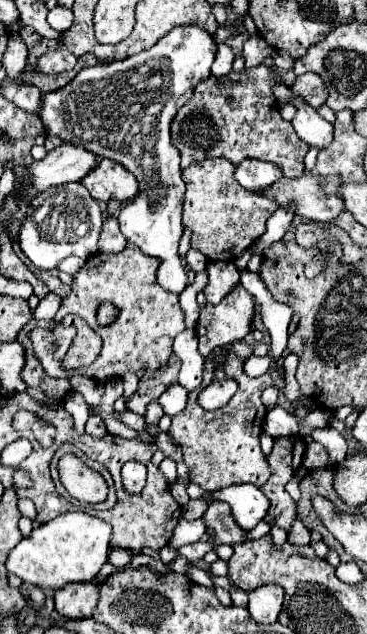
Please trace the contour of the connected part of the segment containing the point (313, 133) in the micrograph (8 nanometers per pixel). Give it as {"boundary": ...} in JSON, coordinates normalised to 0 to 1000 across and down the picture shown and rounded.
{"boundary":[[[771,132],[766,139],[744,142],[755,148],[760,161],[787,161],[798,167],[809,167],[809,183],[798,186],[798,199],[809,215],[847,233],[880,237],[902,227],[907,221],[907,196],[880,189],[858,170],[847,170],[826,155],[809,155],[804,148],[787,148],[782,132]]]}

